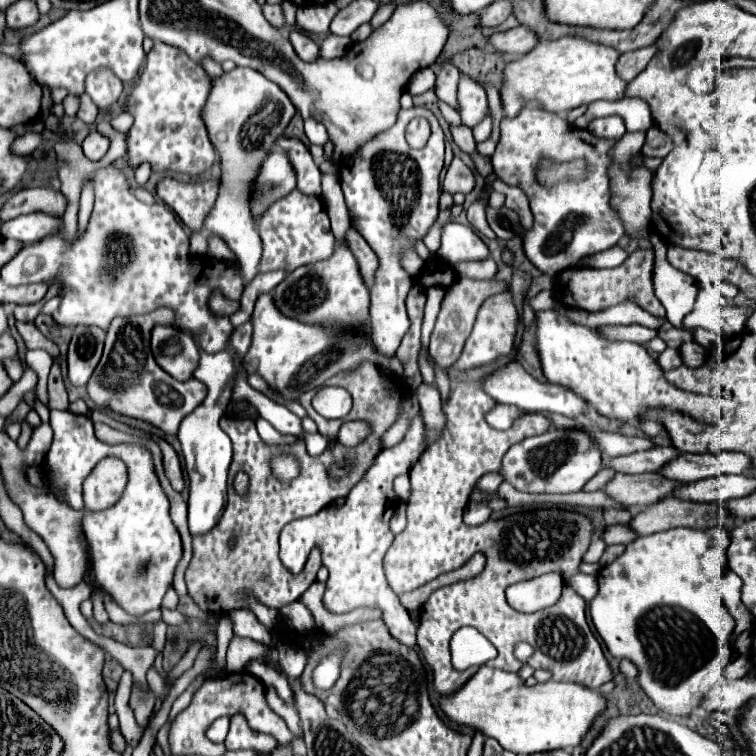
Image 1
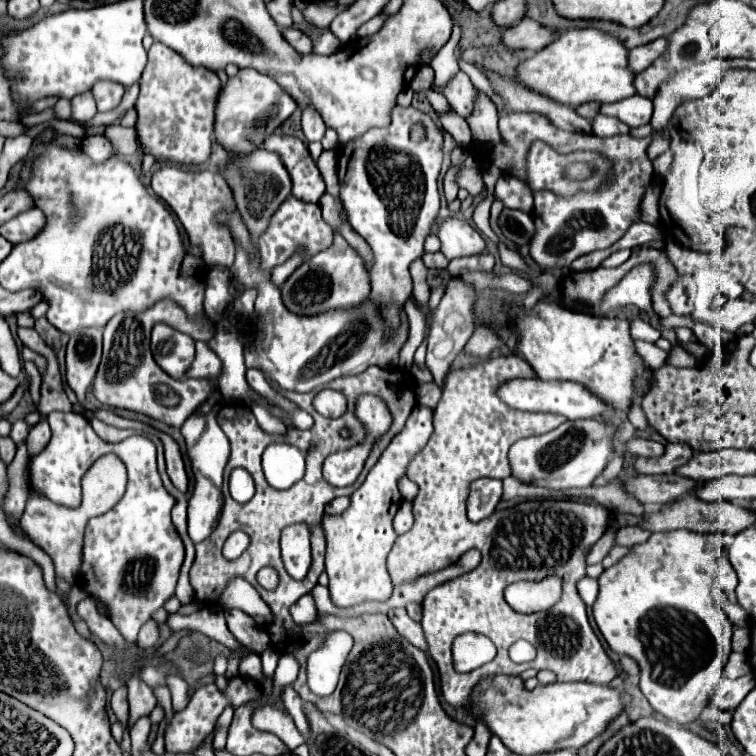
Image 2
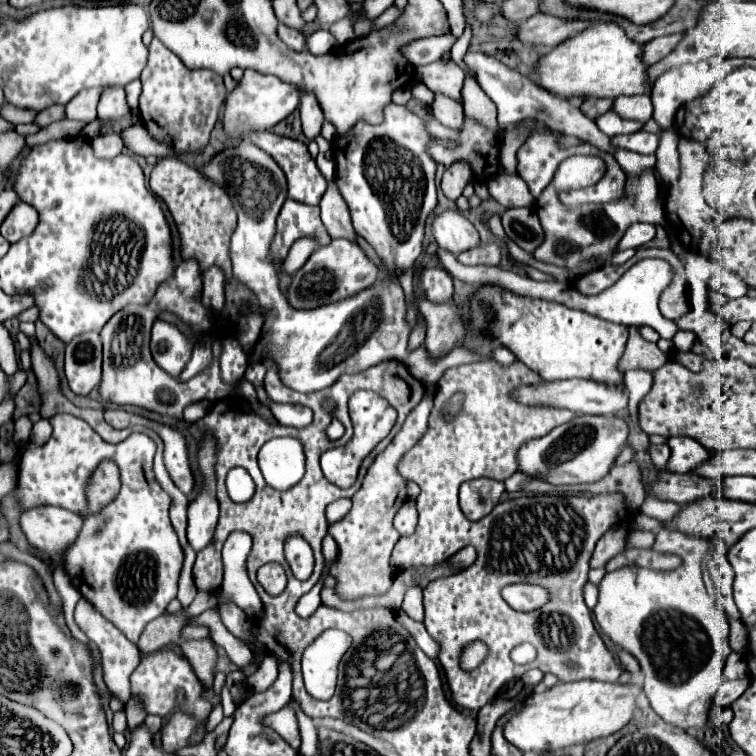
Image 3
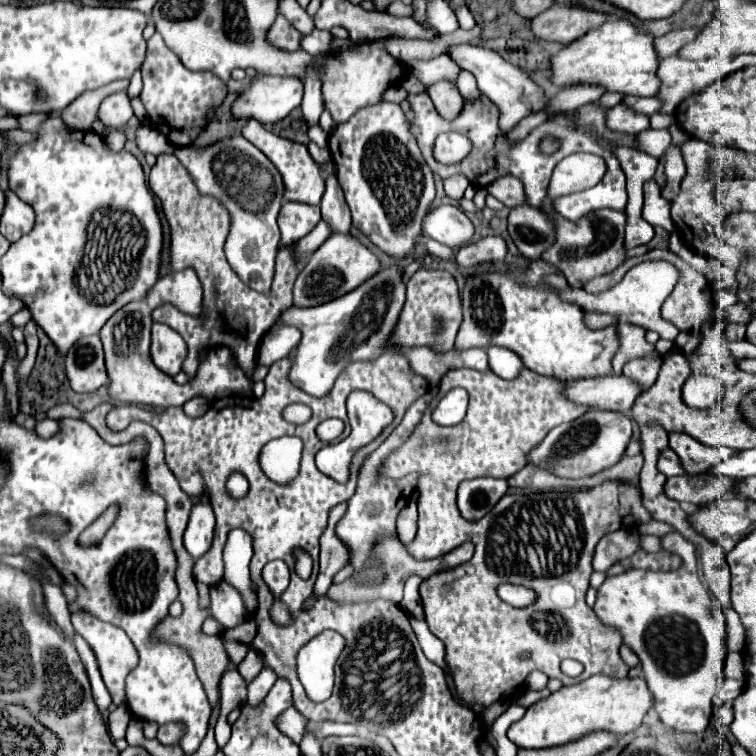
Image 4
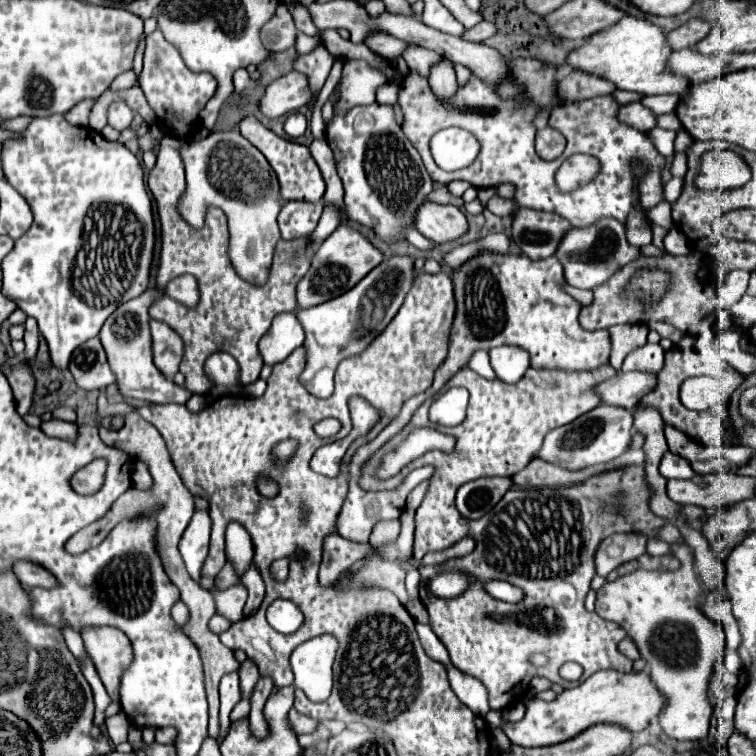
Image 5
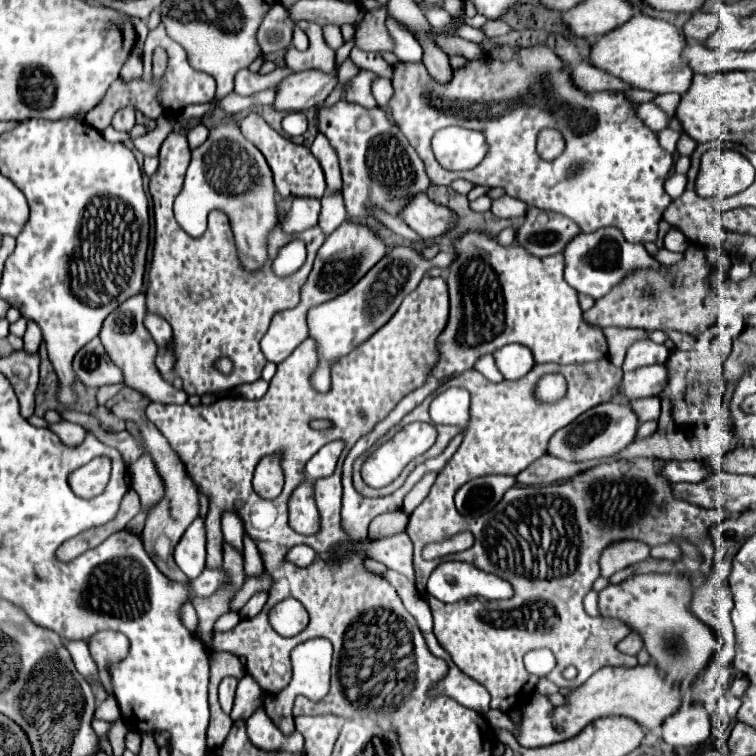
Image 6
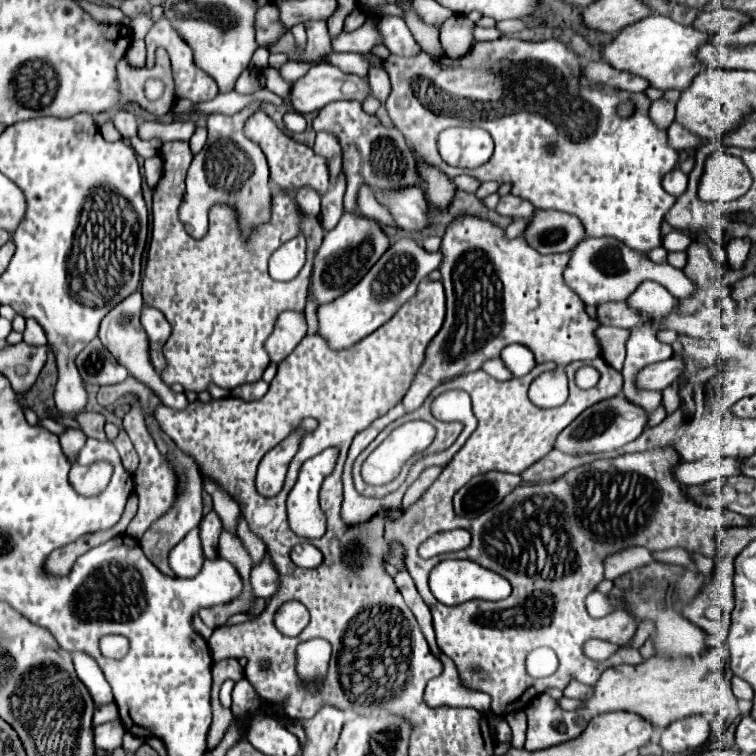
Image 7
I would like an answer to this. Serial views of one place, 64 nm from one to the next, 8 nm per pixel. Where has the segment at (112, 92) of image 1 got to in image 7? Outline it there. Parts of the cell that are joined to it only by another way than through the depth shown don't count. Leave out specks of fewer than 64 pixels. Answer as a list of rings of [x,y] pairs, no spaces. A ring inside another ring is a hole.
[[[122,110],[122,112],[116,112],[114,114],[114,126],[116,130],[124,136],[124,138],[130,138],[130,136],[136,136],[136,126],[138,126],[138,120],[132,112],[128,110]]]

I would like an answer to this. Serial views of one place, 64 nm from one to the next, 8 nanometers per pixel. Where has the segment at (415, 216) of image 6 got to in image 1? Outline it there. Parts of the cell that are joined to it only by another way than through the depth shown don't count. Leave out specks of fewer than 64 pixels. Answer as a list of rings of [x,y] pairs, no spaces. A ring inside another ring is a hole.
[[[448,222],[442,230],[442,246],[438,256],[448,264],[486,260],[490,256],[488,246],[480,240],[480,236],[468,226],[458,222]]]

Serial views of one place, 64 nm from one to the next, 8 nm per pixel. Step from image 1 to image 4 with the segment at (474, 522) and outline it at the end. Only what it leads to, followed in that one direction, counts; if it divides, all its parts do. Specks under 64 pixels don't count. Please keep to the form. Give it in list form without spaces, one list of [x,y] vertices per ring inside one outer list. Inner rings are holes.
[[[496,478],[464,480],[458,488],[458,508],[466,520],[480,520],[506,494],[508,482]]]

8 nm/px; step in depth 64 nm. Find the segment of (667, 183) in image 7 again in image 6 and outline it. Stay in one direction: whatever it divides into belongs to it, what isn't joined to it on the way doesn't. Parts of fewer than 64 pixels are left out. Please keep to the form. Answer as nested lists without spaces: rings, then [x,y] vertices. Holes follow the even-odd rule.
[[[672,174],[672,176],[666,180],[664,188],[666,188],[668,196],[670,196],[672,200],[676,200],[676,198],[684,192],[684,188],[686,188],[686,176],[684,176],[684,174]]]

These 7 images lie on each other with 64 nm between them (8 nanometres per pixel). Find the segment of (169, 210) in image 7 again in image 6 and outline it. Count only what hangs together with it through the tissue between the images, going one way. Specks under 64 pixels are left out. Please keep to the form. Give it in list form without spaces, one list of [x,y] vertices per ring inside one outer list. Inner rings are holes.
[[[170,132],[160,148],[160,166],[150,176],[150,194],[154,200],[156,220],[156,244],[148,278],[148,312],[162,316],[174,330],[174,374],[184,380],[186,394],[216,394],[240,384],[256,382],[262,374],[266,358],[260,350],[260,340],[266,334],[274,314],[296,308],[300,288],[312,270],[314,256],[324,242],[324,234],[318,226],[300,234],[288,236],[280,224],[268,238],[268,250],[276,258],[278,250],[290,240],[301,239],[306,244],[306,262],[294,274],[280,278],[272,272],[272,260],[264,264],[260,272],[246,272],[236,256],[234,236],[228,224],[228,216],[220,210],[208,214],[208,230],[200,238],[186,234],[174,218],[172,204],[184,184],[184,172],[190,162],[190,148],[184,134]],[[228,356],[234,362],[230,376],[220,374],[214,362]]]

